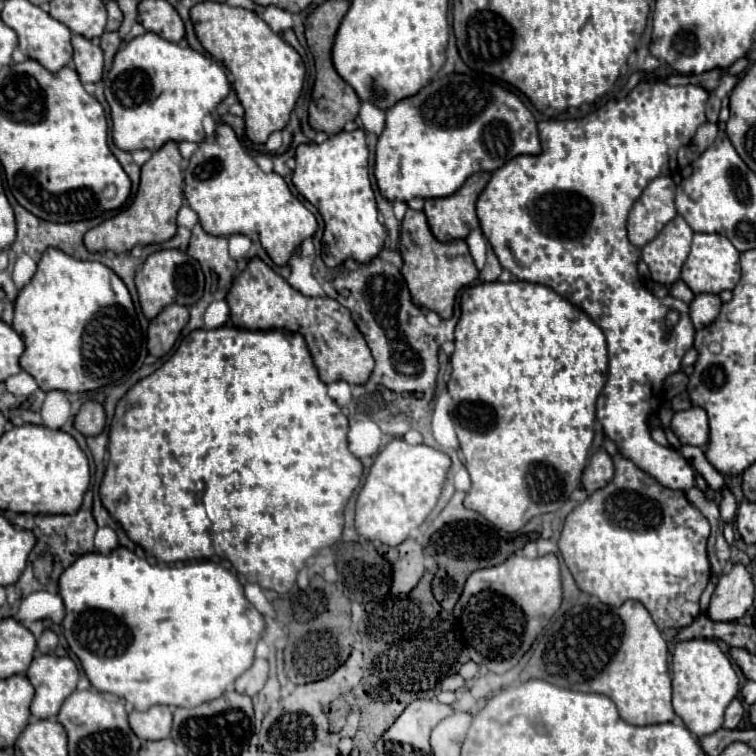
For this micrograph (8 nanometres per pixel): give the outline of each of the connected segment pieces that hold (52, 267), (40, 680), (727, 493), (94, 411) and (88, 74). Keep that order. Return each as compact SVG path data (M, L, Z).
M46 249L42 253L36 275L16 297L12 327L26 343L20 365L44 391L58 389L66 393L82 393L118 383L138 371L148 355L146 335L140 327L132 297L124 281L104 263L78 261L66 253L60 253L60 249Z
M38 655L26 671L30 683L36 689L32 701L32 715L36 719L54 719L64 699L76 689L78 667L70 657Z
M724 487L722 491L722 501L720 501L720 515L722 515L722 519L724 521L734 521L734 515L736 515L736 497L734 497L734 493L728 489L728 487Z
M86 401L74 419L74 427L86 437L102 433L104 425L106 425L106 415L104 407L98 401Z
M82 35L72 37L74 65L82 83L98 83L104 73L104 53L100 45L94 45Z

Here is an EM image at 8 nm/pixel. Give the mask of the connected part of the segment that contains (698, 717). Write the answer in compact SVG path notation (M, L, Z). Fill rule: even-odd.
M688 639L676 645L672 655L672 707L694 735L704 737L718 731L724 723L724 711L736 695L738 675L716 639Z

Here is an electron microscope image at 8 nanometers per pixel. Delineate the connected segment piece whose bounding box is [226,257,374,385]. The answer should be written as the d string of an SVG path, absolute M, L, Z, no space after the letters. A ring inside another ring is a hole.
M254 257L238 275L226 297L232 313L232 323L240 329L288 329L306 337L308 349L324 383L346 381L364 385L374 369L374 359L368 343L346 307L330 297L306 297L292 289L286 279L274 273L260 257Z

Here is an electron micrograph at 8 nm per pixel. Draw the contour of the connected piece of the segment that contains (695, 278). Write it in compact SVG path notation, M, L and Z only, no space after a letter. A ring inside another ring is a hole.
M694 233L692 251L682 267L682 281L698 293L720 293L724 289L734 289L740 281L740 253L728 241L728 237L718 233Z

